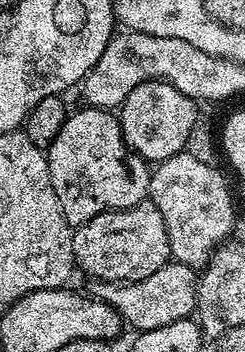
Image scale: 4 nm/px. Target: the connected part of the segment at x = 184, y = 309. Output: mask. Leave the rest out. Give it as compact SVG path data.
M169 262L162 270L154 270L150 278L142 278L133 284L93 283L91 295L98 301L108 304L121 321L137 333L146 330L158 330L158 326L170 326L179 320L189 319L196 310L196 281L197 273L190 266Z

